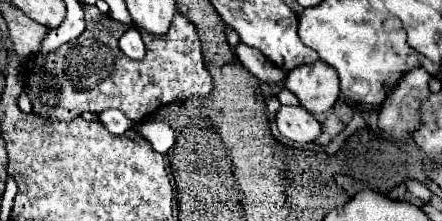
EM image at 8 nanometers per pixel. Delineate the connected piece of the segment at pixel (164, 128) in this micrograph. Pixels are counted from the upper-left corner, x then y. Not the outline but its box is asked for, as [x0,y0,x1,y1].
[142,121,174,153]

